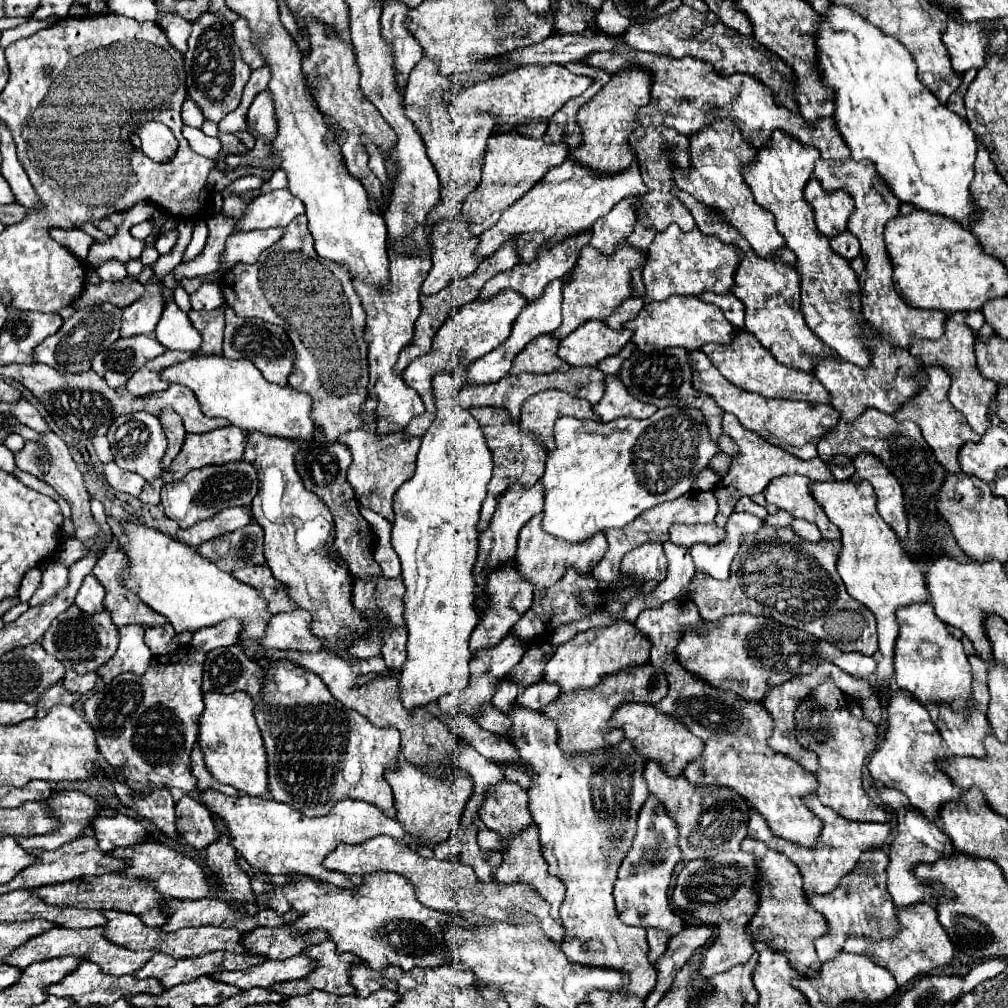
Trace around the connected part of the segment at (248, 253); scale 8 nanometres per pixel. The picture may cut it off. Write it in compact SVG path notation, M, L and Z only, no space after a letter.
M270 228L270 230L252 230L252 232L240 232L230 234L222 252L222 264L220 272L230 270L234 264L254 264L258 256L276 244L280 236L284 234L282 228Z

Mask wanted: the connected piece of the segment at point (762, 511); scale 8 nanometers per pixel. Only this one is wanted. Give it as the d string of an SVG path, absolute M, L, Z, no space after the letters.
M740 498L735 506L735 511L737 512L750 512L750 514L754 514L754 516L758 516L758 518L766 518L768 516L768 512L766 512L766 508L762 508L762 506L758 506L758 504L754 504L750 498Z

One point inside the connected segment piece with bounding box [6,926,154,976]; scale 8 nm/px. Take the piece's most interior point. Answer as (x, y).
(90, 944)

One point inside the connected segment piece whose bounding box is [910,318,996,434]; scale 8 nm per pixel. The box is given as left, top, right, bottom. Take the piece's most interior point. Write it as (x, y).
(971, 393)

